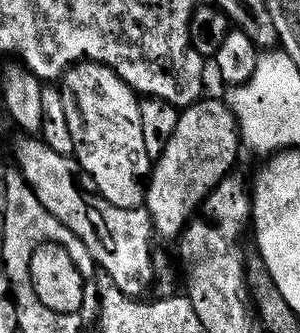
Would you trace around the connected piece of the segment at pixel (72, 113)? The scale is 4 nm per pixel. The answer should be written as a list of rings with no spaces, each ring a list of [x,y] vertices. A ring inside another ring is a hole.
[[[76,62],[63,73],[61,99],[73,138],[73,157],[84,175],[91,177],[94,193],[122,210],[137,210],[147,196],[147,180],[153,165],[141,136],[140,95],[107,66]]]

